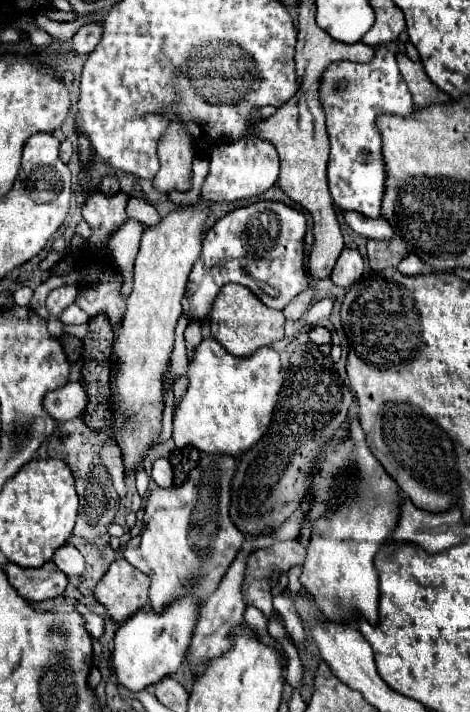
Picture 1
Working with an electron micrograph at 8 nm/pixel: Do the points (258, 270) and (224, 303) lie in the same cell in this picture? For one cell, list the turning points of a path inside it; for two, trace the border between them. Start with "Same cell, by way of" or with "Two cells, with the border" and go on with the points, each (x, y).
Two cells, with the border (208, 318), (219, 290), (230, 283), (243, 284), (243, 286), (250, 288), (251, 292), (254, 292), (255, 296), (265, 306), (283, 311)

